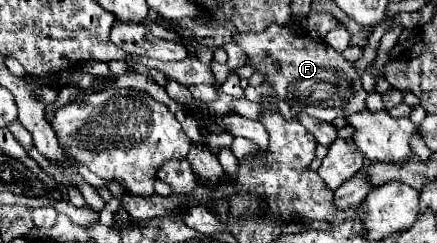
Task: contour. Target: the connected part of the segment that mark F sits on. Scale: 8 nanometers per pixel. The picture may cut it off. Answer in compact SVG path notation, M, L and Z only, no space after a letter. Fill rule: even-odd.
M269 25L259 35L239 35L237 43L249 55L249 65L267 73L265 79L267 79L267 83L271 83L275 87L279 99L285 101L289 107L295 107L299 113L307 113L311 117L331 123L337 117L347 117L357 111L363 111L367 107L367 103L365 103L367 91L363 89L361 77L357 75L353 63L345 61L345 57L339 51L331 49L325 43L319 43L319 41L315 43L307 37L293 37L287 27L279 27L279 25ZM273 63L279 63L281 69L275 69Z

